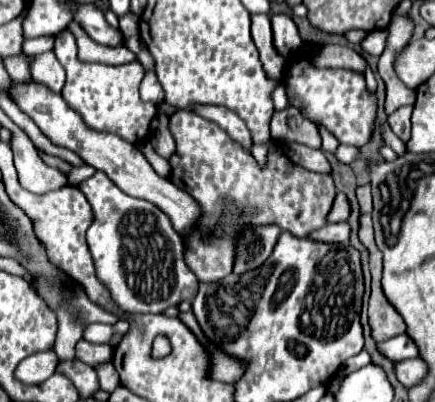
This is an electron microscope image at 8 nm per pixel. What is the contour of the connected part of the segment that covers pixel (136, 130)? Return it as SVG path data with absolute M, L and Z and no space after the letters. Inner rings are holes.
M69 29L55 37L53 53L67 71L67 81L61 95L91 129L117 133L119 137L131 143L147 139L149 123L155 115L155 103L143 103L139 97L139 85L143 81L141 63L127 63L119 67L101 63L81 63L77 59L75 37L69 33Z

